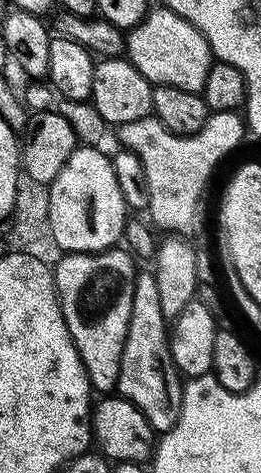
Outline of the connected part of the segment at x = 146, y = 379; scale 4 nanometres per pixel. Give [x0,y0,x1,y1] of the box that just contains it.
[117,276,184,432]

